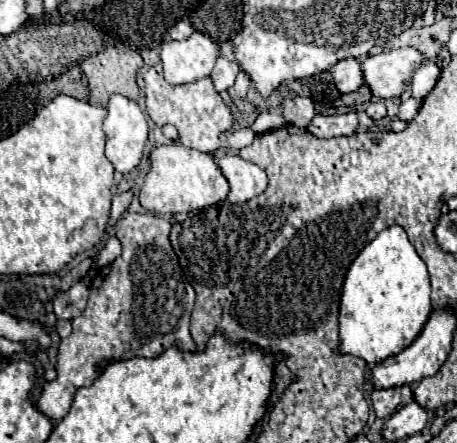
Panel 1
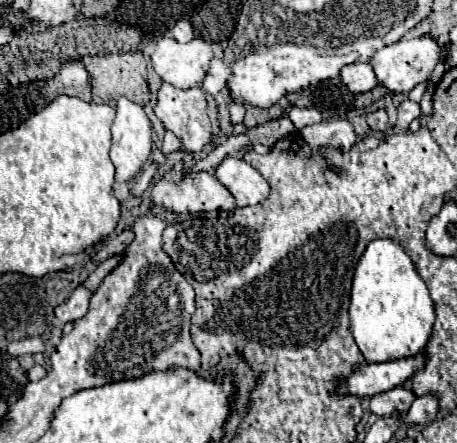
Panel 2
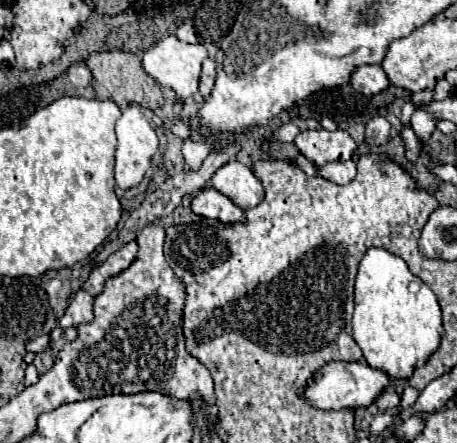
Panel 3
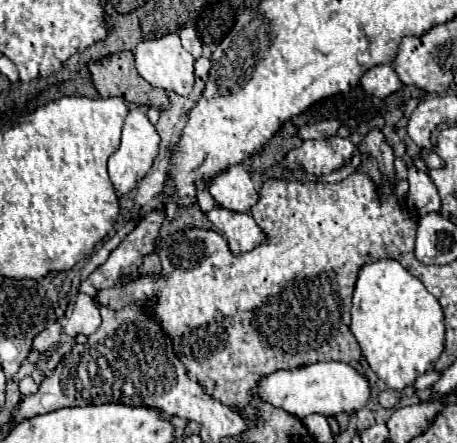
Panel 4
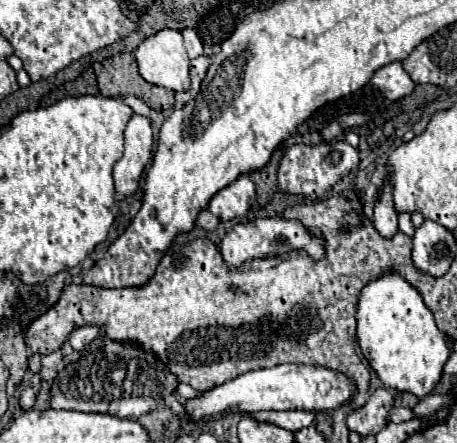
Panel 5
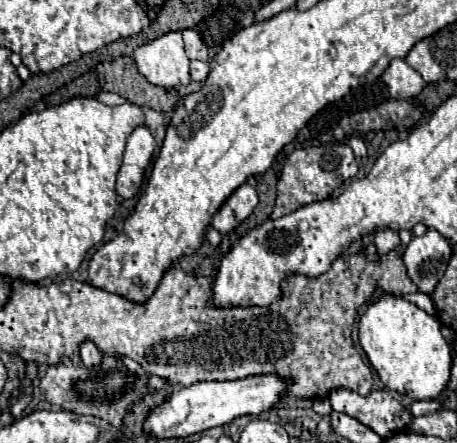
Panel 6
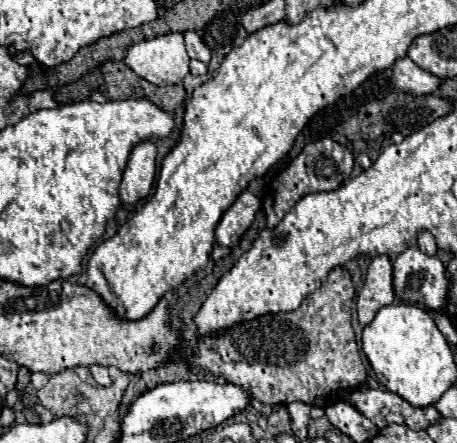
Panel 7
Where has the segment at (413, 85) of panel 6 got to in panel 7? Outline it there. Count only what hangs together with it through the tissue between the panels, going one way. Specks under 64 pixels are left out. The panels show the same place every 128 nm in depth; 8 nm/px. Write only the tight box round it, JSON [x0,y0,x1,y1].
[392,58,440,96]

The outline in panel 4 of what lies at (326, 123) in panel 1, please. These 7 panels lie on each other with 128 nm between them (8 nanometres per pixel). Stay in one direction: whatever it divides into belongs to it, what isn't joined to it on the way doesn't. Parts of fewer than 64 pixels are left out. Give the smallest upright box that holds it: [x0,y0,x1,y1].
[282,136,354,176]

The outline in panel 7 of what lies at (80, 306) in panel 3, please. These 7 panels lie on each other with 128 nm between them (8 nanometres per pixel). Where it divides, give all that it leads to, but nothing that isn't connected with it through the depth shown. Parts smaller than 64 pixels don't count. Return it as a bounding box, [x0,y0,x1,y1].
[90,364,112,386]

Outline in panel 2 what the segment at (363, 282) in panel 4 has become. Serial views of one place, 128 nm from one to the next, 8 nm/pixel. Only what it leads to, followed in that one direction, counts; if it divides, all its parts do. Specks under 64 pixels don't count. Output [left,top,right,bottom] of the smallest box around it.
[350,238,434,362]

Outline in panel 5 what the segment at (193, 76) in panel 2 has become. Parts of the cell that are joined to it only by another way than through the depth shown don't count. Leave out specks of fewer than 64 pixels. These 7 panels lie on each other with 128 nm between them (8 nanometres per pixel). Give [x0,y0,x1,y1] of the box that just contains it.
[134,30,190,90]

